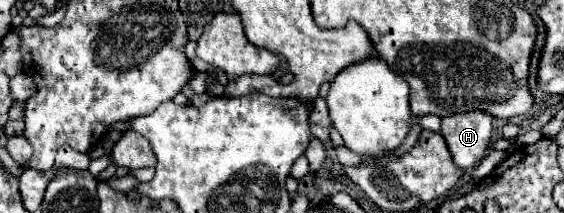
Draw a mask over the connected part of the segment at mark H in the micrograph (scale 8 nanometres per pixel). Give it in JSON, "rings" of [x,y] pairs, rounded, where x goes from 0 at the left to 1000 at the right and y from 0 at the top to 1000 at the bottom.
{"rings":[[[833,521],[787,549],[780,624],[794,671],[805,765],[819,793],[833,793],[851,765],[869,700],[872,540]]]}

